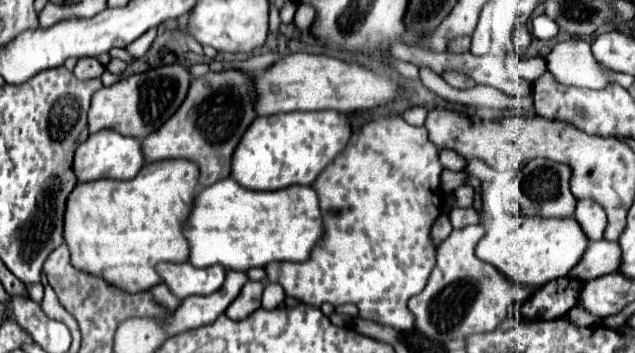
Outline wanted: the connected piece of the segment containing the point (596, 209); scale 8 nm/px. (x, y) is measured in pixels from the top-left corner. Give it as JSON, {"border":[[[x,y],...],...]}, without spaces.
{"border":[[[580,199],[576,203],[574,217],[580,223],[582,231],[586,233],[588,241],[602,239],[602,233],[606,229],[606,211],[602,209],[602,205],[598,205],[596,201],[590,201],[590,199]]]}

